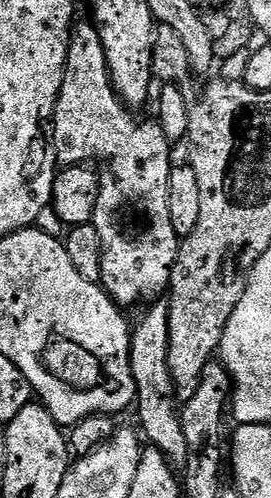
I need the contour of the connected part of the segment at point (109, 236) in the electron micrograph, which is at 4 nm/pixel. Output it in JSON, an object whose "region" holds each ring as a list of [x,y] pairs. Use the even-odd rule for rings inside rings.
{"region":[[[89,21],[78,22],[69,36],[65,76],[57,98],[57,108],[53,110],[51,151],[56,162],[61,165],[89,165],[96,161],[103,168],[100,172],[99,201],[95,205],[93,218],[95,229],[99,229],[99,241],[103,245],[100,286],[108,291],[114,303],[125,309],[136,303],[152,304],[168,292],[179,246],[178,235],[171,225],[169,208],[169,174],[175,164],[175,159],[169,156],[171,145],[160,123],[136,123],[133,115],[134,112],[117,98],[113,89],[113,82],[109,79],[107,53],[96,26]]]}

